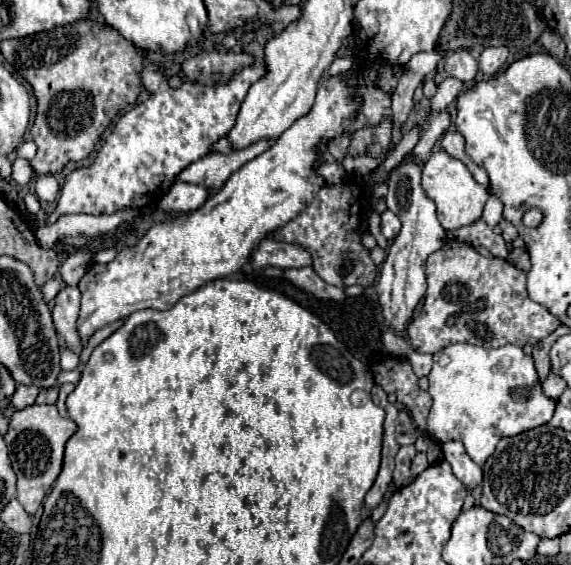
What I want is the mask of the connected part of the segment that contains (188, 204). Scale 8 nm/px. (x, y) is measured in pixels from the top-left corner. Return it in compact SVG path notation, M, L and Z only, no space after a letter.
M176 181L172 185L172 189L160 199L158 209L166 211L166 213L172 213L172 211L190 213L190 211L198 209L206 199L208 199L208 191L204 187Z

